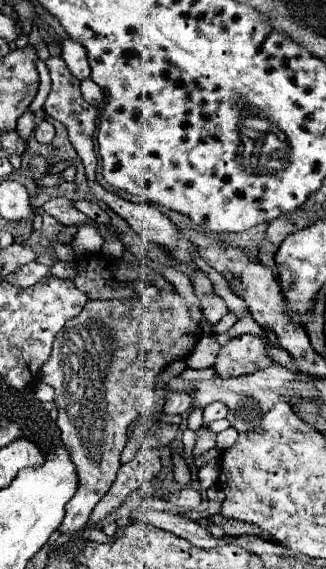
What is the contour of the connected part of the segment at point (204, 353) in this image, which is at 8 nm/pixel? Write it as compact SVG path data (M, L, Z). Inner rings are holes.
M204 334L198 340L198 344L196 344L194 352L190 354L190 358L186 360L188 368L210 368L210 366L214 366L218 350L220 350L220 346L214 340L214 336L212 334Z

